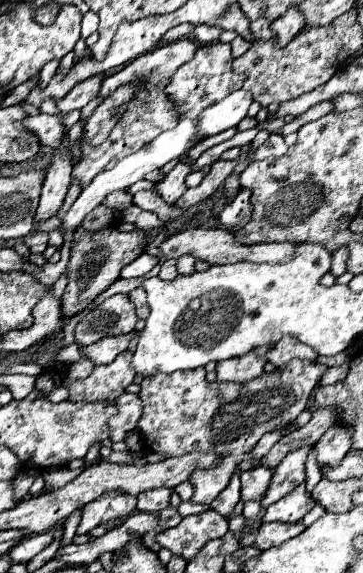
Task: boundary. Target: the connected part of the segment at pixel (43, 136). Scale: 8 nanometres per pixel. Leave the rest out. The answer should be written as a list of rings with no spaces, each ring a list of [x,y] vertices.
[[[42,113],[38,117],[28,117],[26,127],[30,127],[30,131],[38,133],[40,141],[52,149],[58,147],[62,143],[62,139],[66,137],[66,127],[58,115],[44,115]]]

